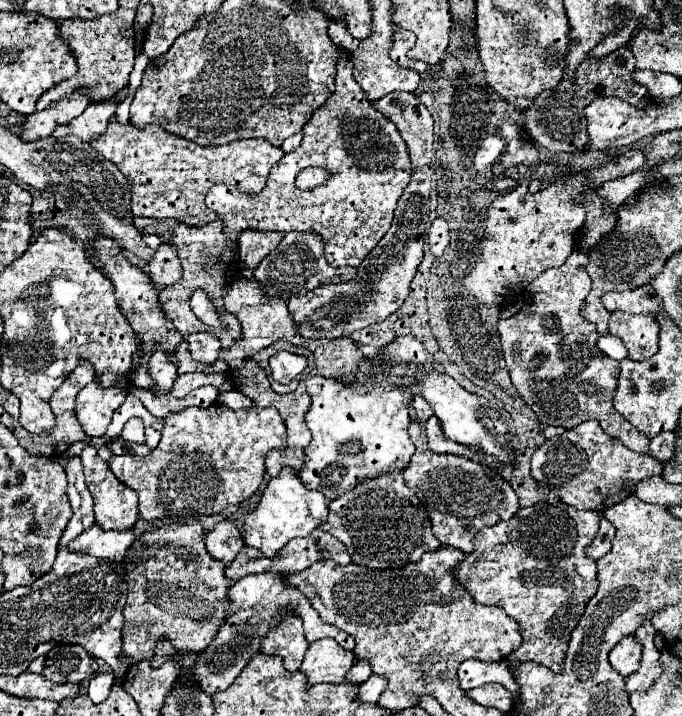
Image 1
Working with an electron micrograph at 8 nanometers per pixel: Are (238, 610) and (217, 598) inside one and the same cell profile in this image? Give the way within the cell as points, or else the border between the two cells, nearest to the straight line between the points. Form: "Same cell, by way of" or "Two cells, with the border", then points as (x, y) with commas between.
Two cells, with the border (195, 653), (204, 651), (211, 644), (212, 638), (216, 635), (216, 630), (226, 620), (226, 616), (228, 616), (227, 593), (234, 581)

